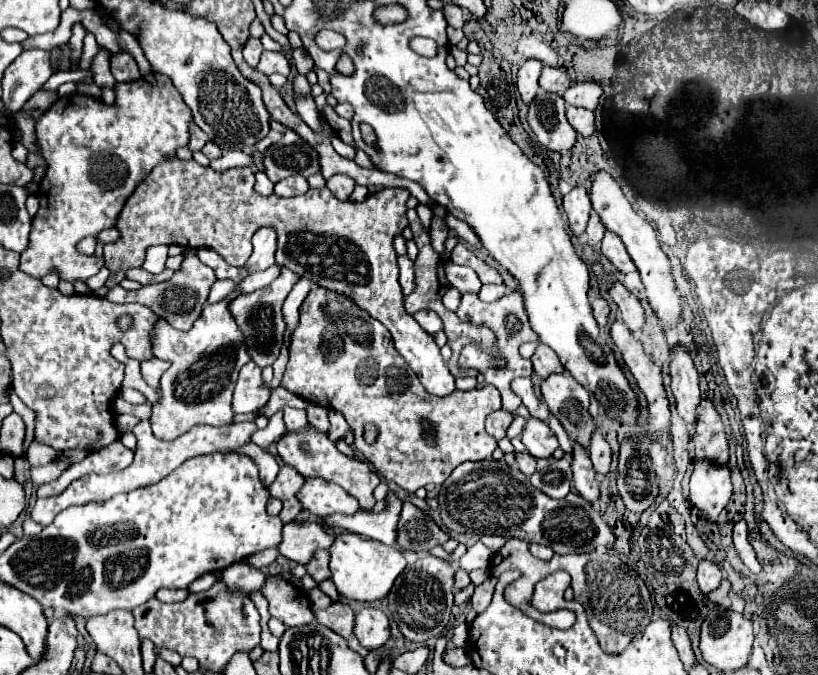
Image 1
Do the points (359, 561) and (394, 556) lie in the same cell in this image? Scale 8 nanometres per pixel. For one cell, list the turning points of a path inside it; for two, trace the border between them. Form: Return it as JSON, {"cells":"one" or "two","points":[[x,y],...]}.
{"cells":"one","points":[[376,572]]}

